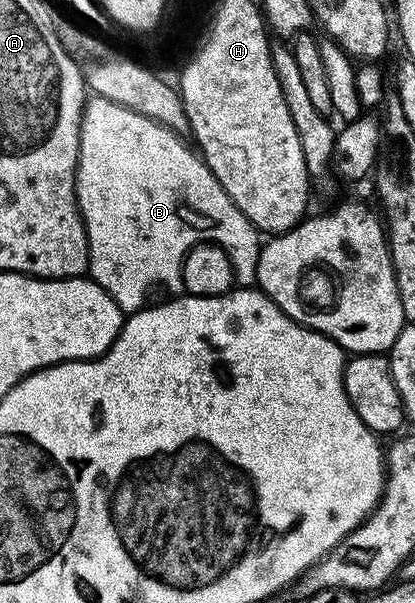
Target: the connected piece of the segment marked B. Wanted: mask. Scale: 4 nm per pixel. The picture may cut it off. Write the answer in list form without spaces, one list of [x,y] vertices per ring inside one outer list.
[[[91,97],[86,100],[79,121],[79,155],[75,160],[73,176],[75,205],[79,208],[83,232],[87,235],[89,277],[101,285],[109,297],[113,297],[119,310],[124,313],[138,311],[144,306],[143,294],[147,287],[155,287],[158,283],[177,286],[179,274],[183,271],[183,254],[194,243],[208,241],[220,247],[227,254],[234,278],[240,284],[256,282],[260,232],[248,221],[245,213],[237,209],[229,193],[225,193],[202,158],[183,144],[183,137],[171,128],[162,127],[157,121],[108,99]]]

